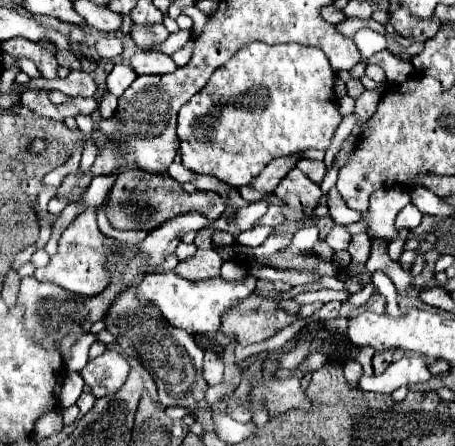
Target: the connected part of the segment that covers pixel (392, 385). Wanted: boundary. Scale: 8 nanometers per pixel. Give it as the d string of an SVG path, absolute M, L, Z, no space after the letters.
M405 355L399 361L391 363L381 375L363 377L361 389L391 395L399 387L411 387L417 383L425 383L429 379L431 373L427 369L427 363L419 355Z

